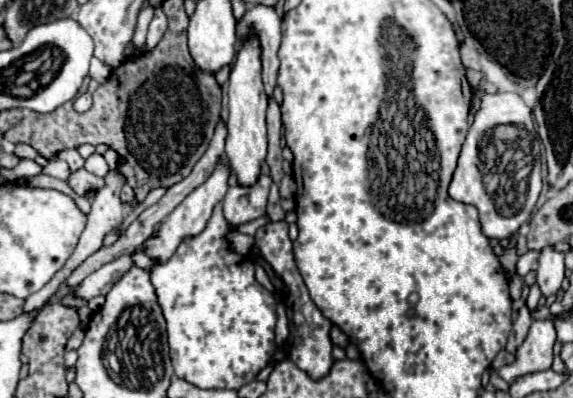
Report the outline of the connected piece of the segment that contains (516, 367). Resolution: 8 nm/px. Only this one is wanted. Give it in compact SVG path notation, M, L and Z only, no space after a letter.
M534 320L526 340L518 346L512 364L498 368L498 376L506 382L516 382L520 376L550 370L552 346L556 342L556 326L552 320Z

